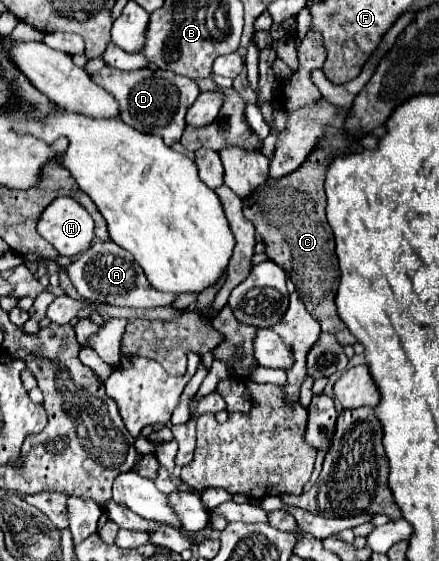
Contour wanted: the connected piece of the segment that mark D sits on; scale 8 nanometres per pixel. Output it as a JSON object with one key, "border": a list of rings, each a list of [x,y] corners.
{"border":[[[105,66],[103,70],[95,72],[91,76],[95,84],[105,88],[119,104],[119,118],[137,128],[139,132],[157,134],[163,138],[167,146],[173,146],[181,140],[181,134],[185,130],[185,112],[199,96],[199,88],[193,80],[187,80],[185,76],[175,76],[167,70],[117,70],[113,66]]]}

